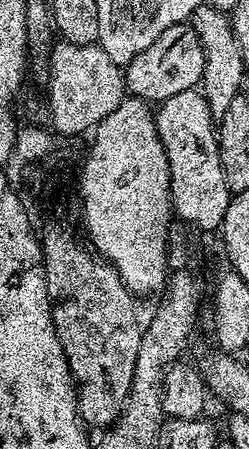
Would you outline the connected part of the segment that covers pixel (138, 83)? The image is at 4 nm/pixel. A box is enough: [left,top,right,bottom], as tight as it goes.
[123,22,204,102]

